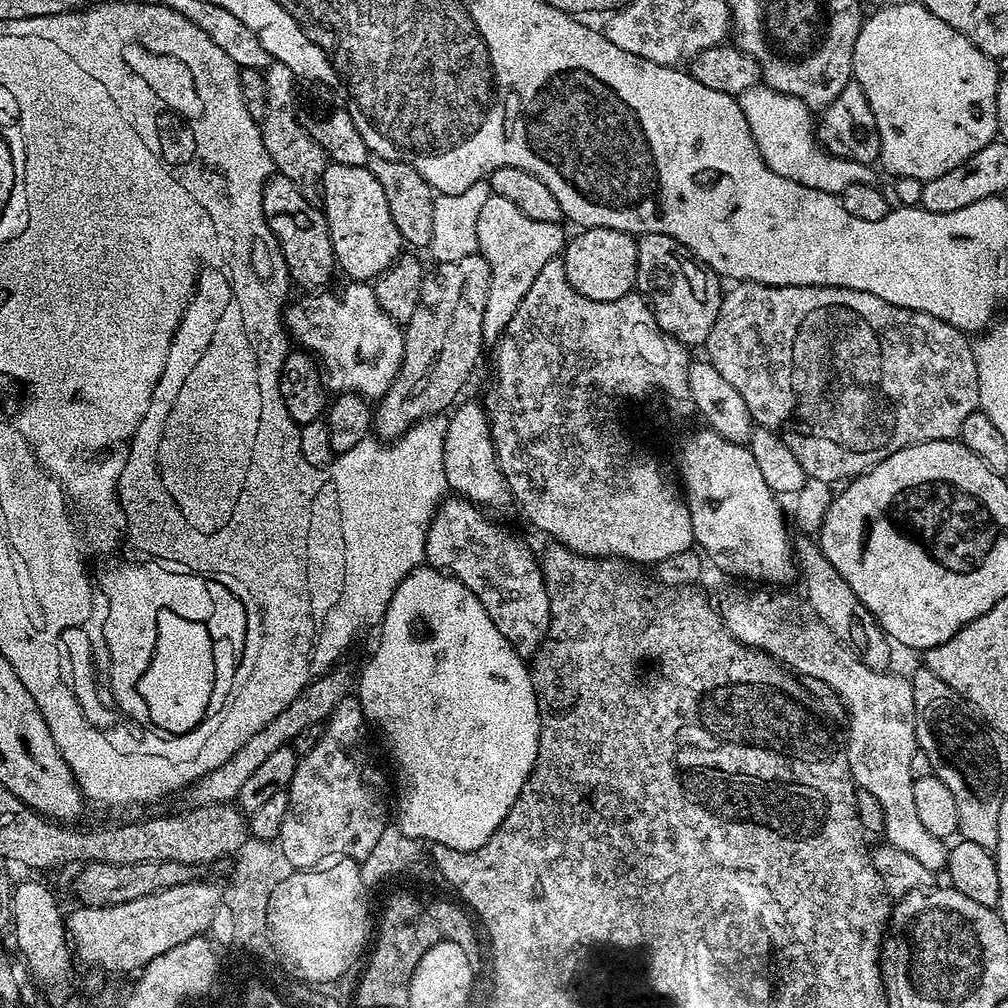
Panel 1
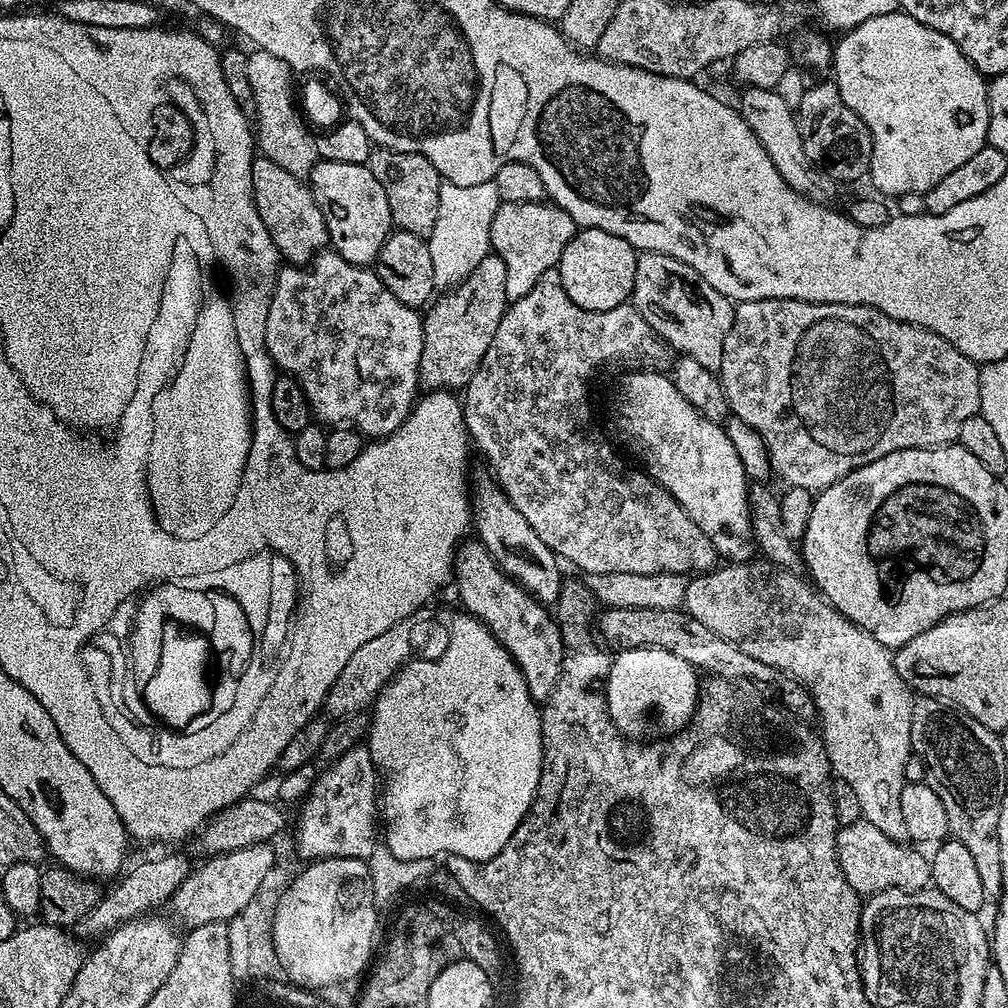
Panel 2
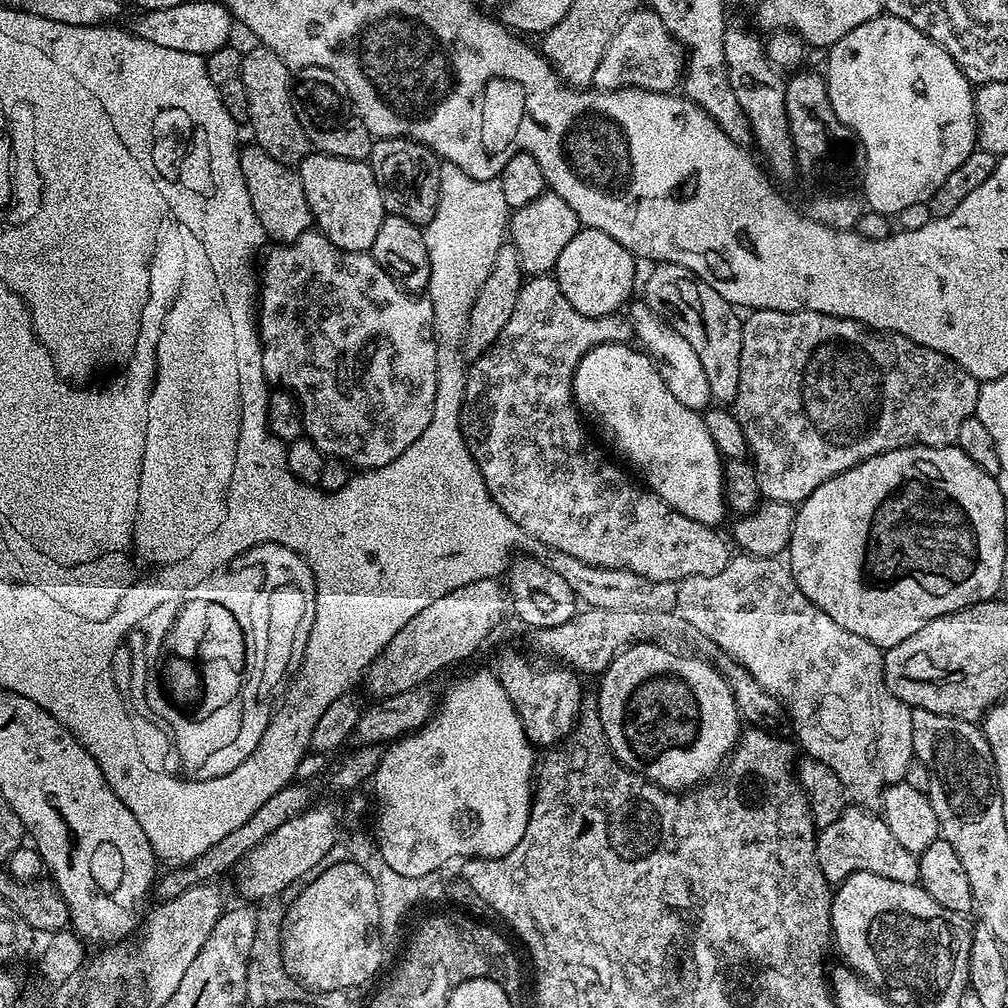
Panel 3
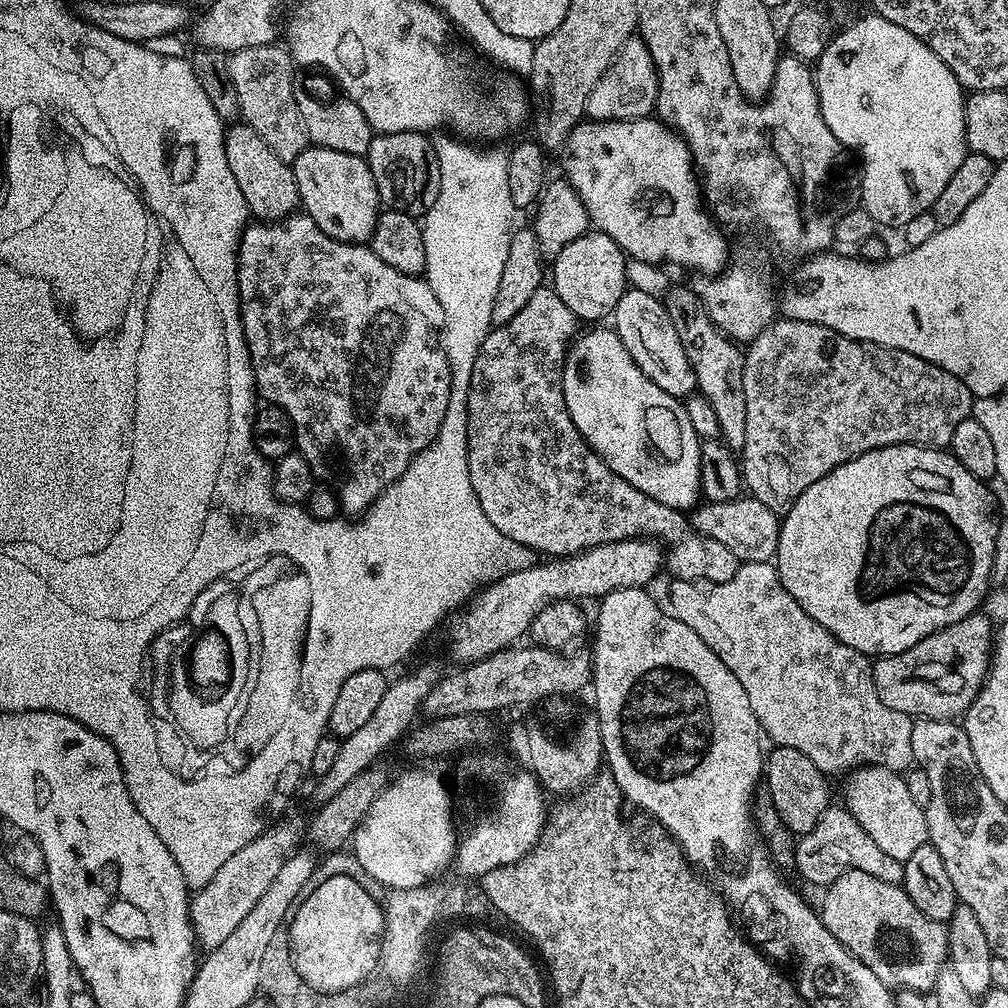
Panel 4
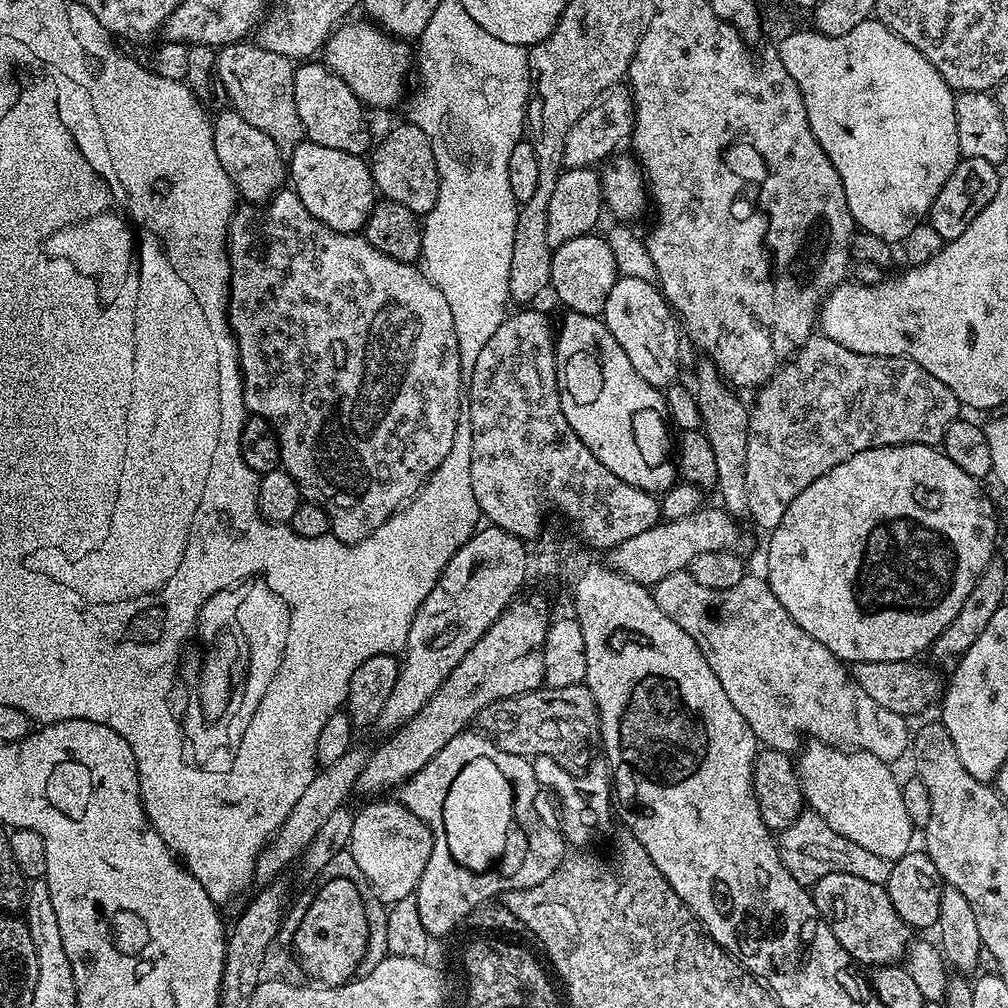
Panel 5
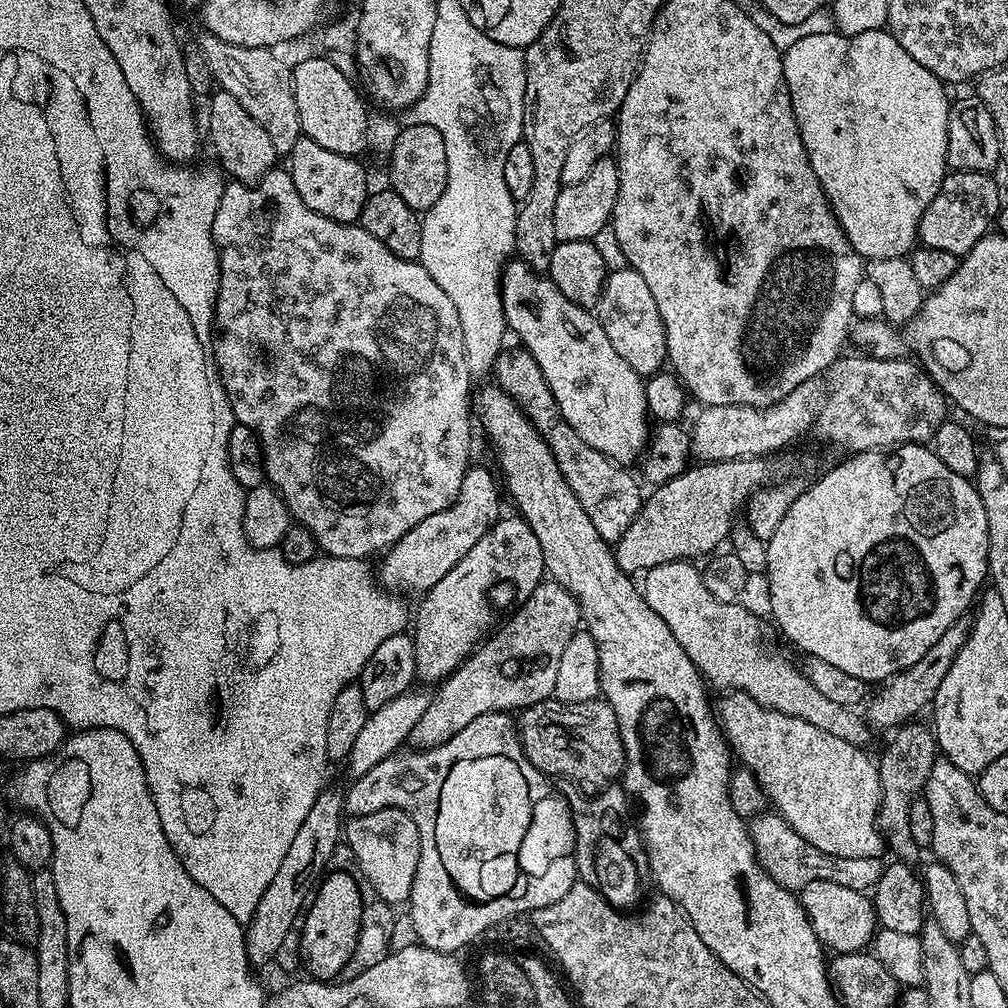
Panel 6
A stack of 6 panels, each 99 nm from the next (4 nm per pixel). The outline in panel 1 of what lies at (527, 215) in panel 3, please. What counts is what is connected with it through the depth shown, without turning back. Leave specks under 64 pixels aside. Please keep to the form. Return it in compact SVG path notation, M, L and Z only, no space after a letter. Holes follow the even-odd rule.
M488 195L478 213L478 252L490 266L490 290L486 290L486 308L482 310L482 334L485 341L499 341L501 334L510 326L510 318L522 306L526 290L538 278L538 270L546 262L557 259L566 243L563 227L554 222L534 222L526 218L514 202L501 196Z

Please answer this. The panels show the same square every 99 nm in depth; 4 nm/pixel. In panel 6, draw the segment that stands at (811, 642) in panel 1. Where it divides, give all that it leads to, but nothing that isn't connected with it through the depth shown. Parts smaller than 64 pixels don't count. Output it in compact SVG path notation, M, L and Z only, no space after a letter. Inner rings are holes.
M675 560L675 562L673 562L673 564L663 564L662 566L654 566L653 568L647 569L646 575L643 577L643 579L645 578L644 584L643 584L643 580L642 580L642 591L643 591L644 597L646 598L646 602L650 602L650 610L654 610L654 614L658 614L658 618L662 618L662 622L666 622L666 626L670 626L670 630L674 634L674 638L678 638L678 642L682 646L682 650L686 650L686 654L690 658L690 662L694 662L694 666L697 668L697 670L700 673L702 673L705 681L707 681L707 683L709 685L717 684L718 687L724 688L723 690L735 690L738 692L745 692L750 698L754 698L764 708L772 708L773 710L775 710L775 712L781 712L782 714L790 714L794 718L802 718L806 722L810 722L814 726L818 726L822 730L826 730L827 732L829 732L830 734L834 734L835 736L846 736L846 737L848 737L849 740L851 740L853 742L859 741L861 739L859 736L863 734L865 725L862 723L862 720L861 720L862 725L860 725L859 718L856 717L854 713L852 713L855 711L853 711L853 709L851 707L849 707L849 705L847 705L847 704L839 704L838 702L832 702L830 700L830 698L826 698L826 694L822 694L821 691L818 690L818 686L814 686L814 682L810 682L810 678L808 677L808 675L806 675L806 673L804 673L803 667L796 665L796 668L795 668L795 666L792 665L791 658L788 657L786 653L779 652L779 650L776 649L774 645L772 645L772 640L770 637L768 637L768 628L766 625L764 625L764 620L762 617L755 616L755 614L752 613L751 610L748 608L743 608L743 606L742 606L743 603L737 602L735 604L731 604L730 602L722 602L718 598L714 598L714 594L710 594L710 590L704 584L704 578L703 578L701 569L699 567L696 569L694 565L695 565L695 563L689 562L687 560Z

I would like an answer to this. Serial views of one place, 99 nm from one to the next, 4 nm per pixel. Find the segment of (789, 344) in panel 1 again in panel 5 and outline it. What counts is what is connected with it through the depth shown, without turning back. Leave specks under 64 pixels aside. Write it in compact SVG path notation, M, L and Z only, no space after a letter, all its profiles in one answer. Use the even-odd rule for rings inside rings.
M813 334L804 345L755 393L756 405L748 414L746 446L746 494L748 516L760 528L771 530L782 522L782 514L822 474L834 470L846 458L854 458L862 450L885 448L895 444L939 445L946 426L961 415L960 399L946 382L938 382L934 374L922 370L920 364L905 356L875 356L846 350L823 334Z

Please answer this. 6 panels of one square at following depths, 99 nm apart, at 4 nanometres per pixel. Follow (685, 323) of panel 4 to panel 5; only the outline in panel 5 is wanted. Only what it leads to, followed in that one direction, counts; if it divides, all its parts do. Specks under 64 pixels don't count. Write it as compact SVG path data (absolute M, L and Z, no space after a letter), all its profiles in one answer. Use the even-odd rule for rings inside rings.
M703 362L696 368L696 384L694 391L700 407L702 431L714 450L714 462L718 465L716 488L724 501L725 512L737 518L748 516L748 495L746 494L746 446L748 445L749 409L740 405L735 391L729 381L721 376L715 364Z

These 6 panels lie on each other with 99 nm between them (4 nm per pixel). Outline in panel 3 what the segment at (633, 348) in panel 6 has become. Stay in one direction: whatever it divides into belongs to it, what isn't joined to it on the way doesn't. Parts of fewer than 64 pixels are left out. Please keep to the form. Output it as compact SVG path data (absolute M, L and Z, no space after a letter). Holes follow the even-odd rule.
M637 302L631 305L630 319L632 321L632 335L638 341L641 340L643 351L648 353L652 363L656 365L658 374L662 374L662 382L666 382L666 390L682 402L690 410L703 413L704 409L713 403L710 394L710 382L706 379L706 373L702 370L702 362L698 359L698 354L694 354L694 346L682 338L671 326L665 324L653 314L648 305Z

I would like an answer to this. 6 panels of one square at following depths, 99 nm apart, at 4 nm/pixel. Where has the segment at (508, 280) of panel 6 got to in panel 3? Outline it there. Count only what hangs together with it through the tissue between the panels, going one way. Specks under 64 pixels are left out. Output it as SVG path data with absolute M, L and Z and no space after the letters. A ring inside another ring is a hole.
M631 343L626 344L603 344L602 346L594 346L594 350L590 350L582 358L582 362L578 362L578 370L572 379L572 398L577 408L589 421L600 427L600 432L606 439L612 443L612 448L633 468L634 471L640 472L639 479L646 485L647 491L653 492L658 498L662 498L674 510L678 510L678 514L682 514L686 518L690 518L694 522L702 522L709 526L720 526L726 517L726 505L724 502L724 466L722 457L718 449L714 446L714 438L710 438L710 434L706 431L704 425L704 417L699 412L690 410L686 406L682 406L682 402L678 402L678 398L674 398L674 394L670 394L670 390L666 390L666 382L662 382L662 374L658 374L656 365L648 357L648 353L643 350L635 352Z

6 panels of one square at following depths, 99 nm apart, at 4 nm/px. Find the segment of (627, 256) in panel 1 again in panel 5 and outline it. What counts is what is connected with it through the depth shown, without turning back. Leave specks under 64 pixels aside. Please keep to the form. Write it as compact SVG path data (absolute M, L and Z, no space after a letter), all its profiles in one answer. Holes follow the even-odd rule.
M589 234L570 238L562 246L555 248L552 254L551 291L565 304L568 312L577 312L583 316L599 317L606 306L606 297L614 290L614 282L618 279L614 253L610 250L605 237Z

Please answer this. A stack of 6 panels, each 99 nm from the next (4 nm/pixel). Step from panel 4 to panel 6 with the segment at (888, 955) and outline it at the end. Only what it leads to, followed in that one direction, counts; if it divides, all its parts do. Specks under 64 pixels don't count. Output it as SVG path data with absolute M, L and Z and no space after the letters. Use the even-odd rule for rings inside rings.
M815 880L810 882L798 892L800 904L806 910L810 922L816 931L816 937L825 949L833 953L858 952L867 949L873 943L878 931L878 921L876 918L876 908L872 905L871 895L850 890L850 886L838 886L838 882L826 882L825 880Z

